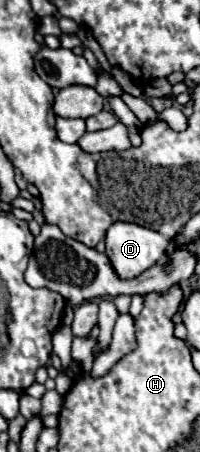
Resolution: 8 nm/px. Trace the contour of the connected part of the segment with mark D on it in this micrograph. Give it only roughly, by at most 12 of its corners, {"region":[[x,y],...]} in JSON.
{"region":[[115,222],[105,254],[131,280],[155,266],[169,240],[155,230]]}

